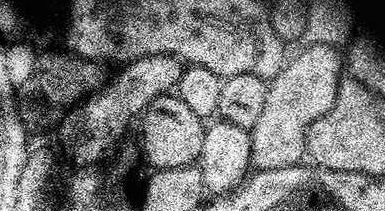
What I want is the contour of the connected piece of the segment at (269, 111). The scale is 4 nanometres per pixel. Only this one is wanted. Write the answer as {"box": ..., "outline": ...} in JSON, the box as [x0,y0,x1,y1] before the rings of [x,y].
{"box":[251,45,344,170],"outline":[[[306,45],[305,50],[293,55],[286,61],[283,68],[273,79],[270,79],[265,96],[264,110],[260,119],[251,131],[251,161],[258,170],[287,168],[298,165],[306,155],[307,134],[313,120],[321,120],[333,108],[333,100],[337,100],[339,83],[344,77],[344,59],[339,59],[339,54],[334,45]]]}

